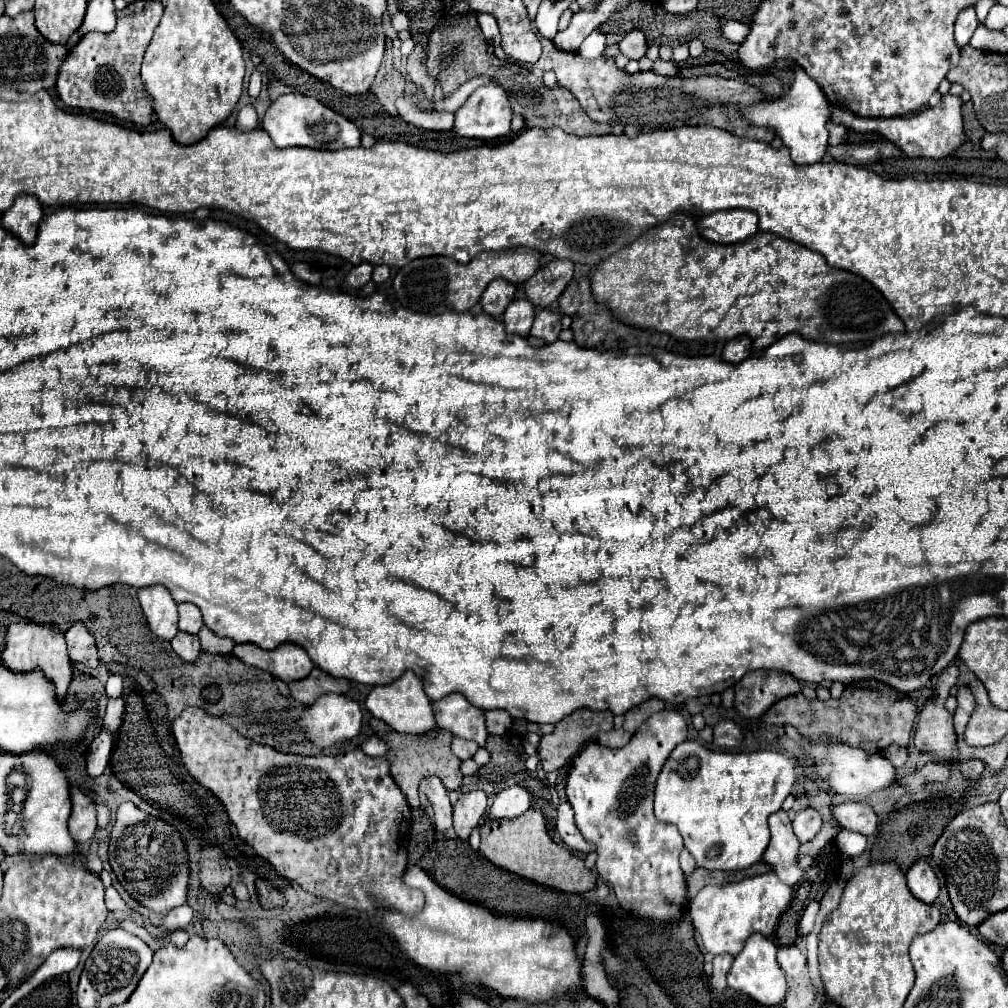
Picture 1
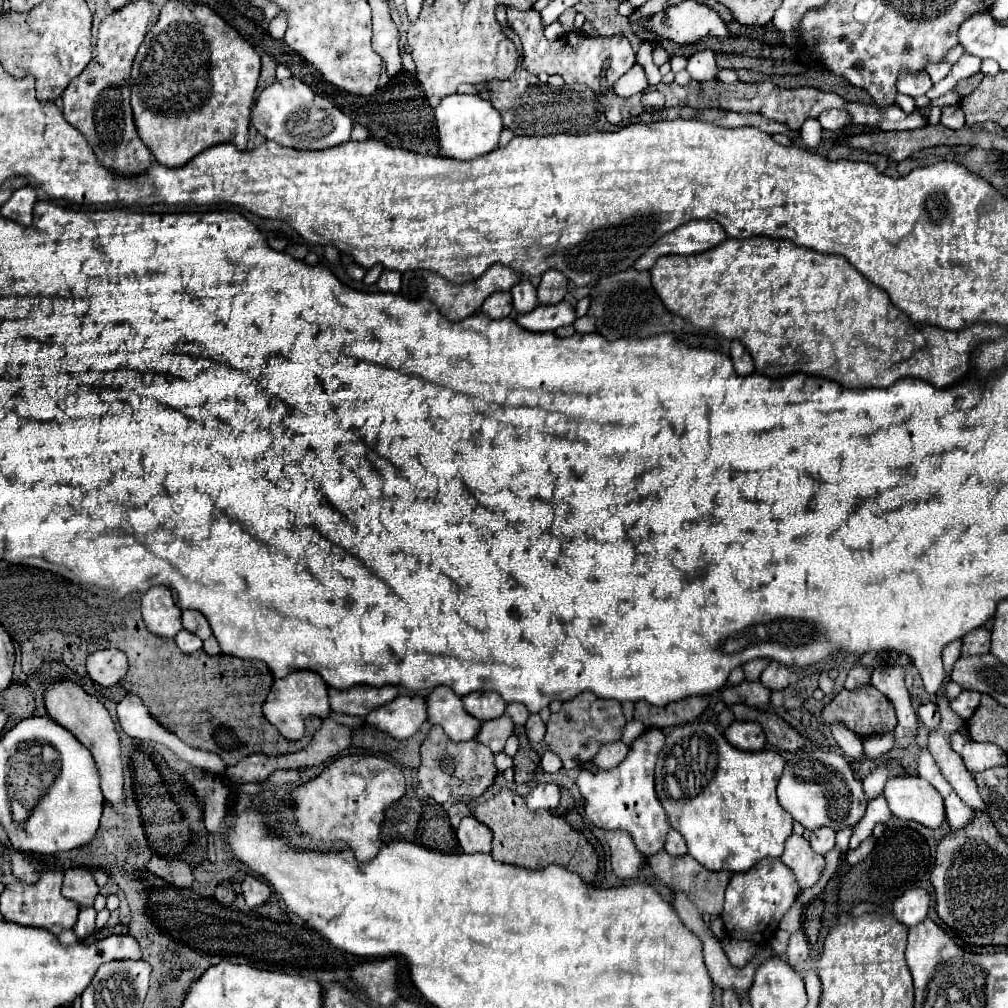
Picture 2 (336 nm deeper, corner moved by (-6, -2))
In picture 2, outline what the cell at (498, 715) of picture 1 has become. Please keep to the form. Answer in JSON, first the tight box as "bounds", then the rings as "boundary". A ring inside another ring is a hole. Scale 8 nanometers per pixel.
{"bounds":[507,704,529,724],"boundary":[[[507,704],[507,714],[513,718],[515,724],[525,724],[529,718],[529,710],[523,704]]]}

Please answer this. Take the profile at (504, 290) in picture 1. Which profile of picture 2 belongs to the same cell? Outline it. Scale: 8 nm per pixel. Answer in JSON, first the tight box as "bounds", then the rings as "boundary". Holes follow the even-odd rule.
{"bounds":[481,292,513,318],"boundary":[[[497,292],[493,296],[489,296],[485,300],[485,304],[481,306],[483,314],[491,316],[491,318],[505,318],[513,314],[513,300],[511,300],[511,292]]]}

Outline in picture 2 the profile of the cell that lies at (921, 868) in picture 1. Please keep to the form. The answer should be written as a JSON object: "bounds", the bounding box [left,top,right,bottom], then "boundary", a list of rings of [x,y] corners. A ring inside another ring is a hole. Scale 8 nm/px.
{"bounds":[893,888,929,928],"boundary":[[[909,888],[893,904],[893,916],[907,928],[919,924],[927,916],[927,910],[929,910],[929,894],[923,888]]]}

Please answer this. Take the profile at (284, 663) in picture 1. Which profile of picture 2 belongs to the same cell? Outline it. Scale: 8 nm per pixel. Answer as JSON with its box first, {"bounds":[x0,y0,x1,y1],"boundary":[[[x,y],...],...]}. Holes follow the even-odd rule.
{"bounds":[263,670,331,740],"boundary":[[[299,670],[281,680],[275,680],[263,704],[263,714],[287,740],[299,740],[303,736],[303,722],[307,716],[327,718],[331,714],[327,684],[321,680],[321,676],[317,676],[317,672],[309,670]]]}

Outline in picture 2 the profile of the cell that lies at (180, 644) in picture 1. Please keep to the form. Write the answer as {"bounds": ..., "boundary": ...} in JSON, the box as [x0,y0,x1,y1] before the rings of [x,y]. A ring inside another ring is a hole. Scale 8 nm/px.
{"bounds":[175,630,203,654],"boundary":[[[181,630],[181,632],[175,636],[175,642],[177,642],[177,646],[179,646],[185,654],[191,654],[191,652],[195,652],[195,650],[201,650],[201,646],[203,646],[203,642],[201,642],[197,636],[193,636],[191,632],[187,632],[187,630]]]}

